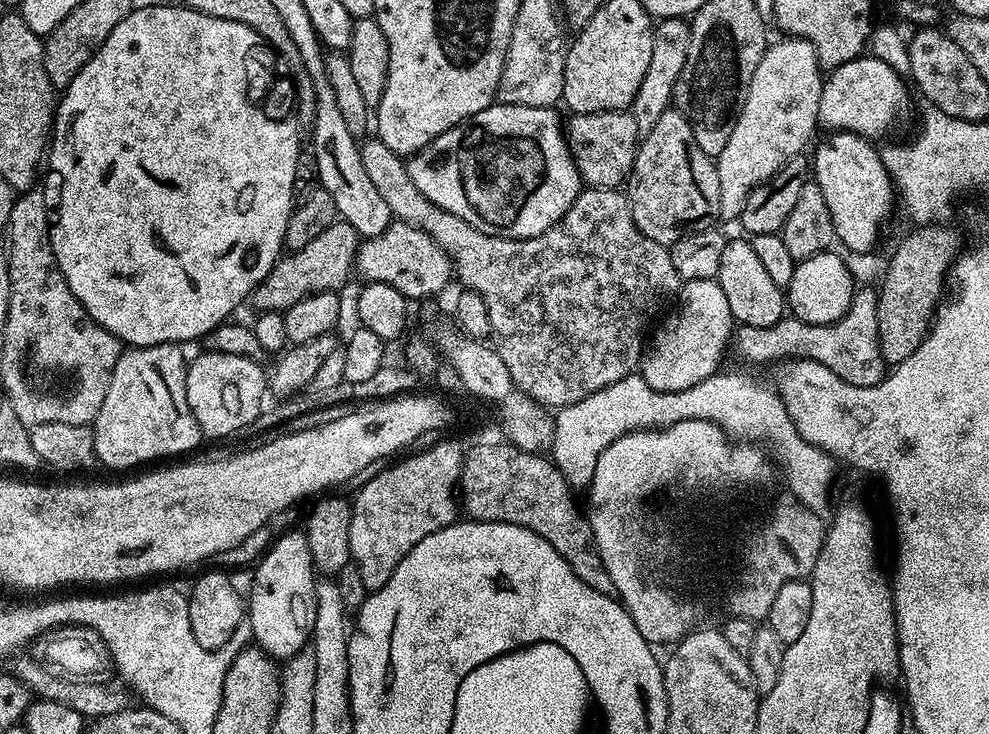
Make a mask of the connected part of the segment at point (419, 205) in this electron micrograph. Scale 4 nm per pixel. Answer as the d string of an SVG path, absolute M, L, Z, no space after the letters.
M378 138L371 139L365 139L360 144L362 166L366 166L366 174L370 174L378 194L382 194L386 206L390 206L393 217L414 226L418 230L422 230L426 234L430 234L430 238L434 238L434 242L438 242L438 246L442 246L442 250L452 260L455 279L457 281L461 280L464 283L461 285L467 291L477 292L482 298L482 302L486 302L486 310L490 314L490 330L492 331L490 344L495 348L498 357L502 358L507 369L510 370L510 376L520 390L540 405L543 405L544 408L555 410L570 406L574 402L582 402L582 398L586 398L622 378L633 375L637 371L642 353L646 348L646 333L649 331L648 323L651 322L656 308L662 307L671 296L673 299L677 295L682 281L678 270L674 270L671 251L665 245L646 238L646 234L642 234L642 230L638 230L638 226L634 226L634 218L630 214L628 198L623 191L615 188L585 187L579 198L570 206L570 210L566 210L563 218L558 222L554 222L554 226L550 226L550 230L525 240L511 240L505 236L491 236L474 226L470 226L470 222L462 222L462 218L458 218L458 214L450 214L446 210L434 206L434 202L430 202L422 194L422 190L418 190L418 186L414 186L414 182L411 181L408 173L407 163L401 156L394 150L390 150L390 146L386 146Z

